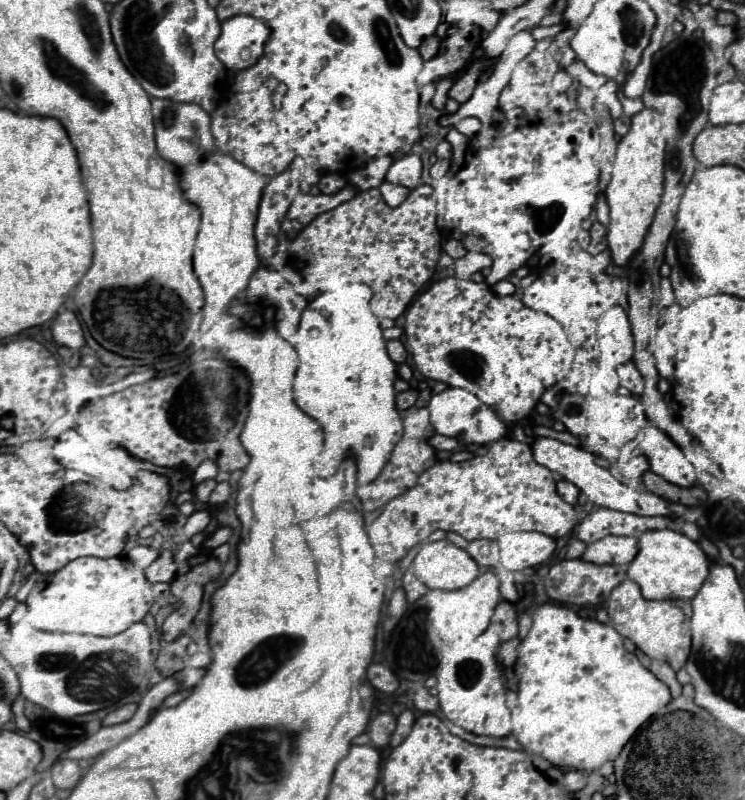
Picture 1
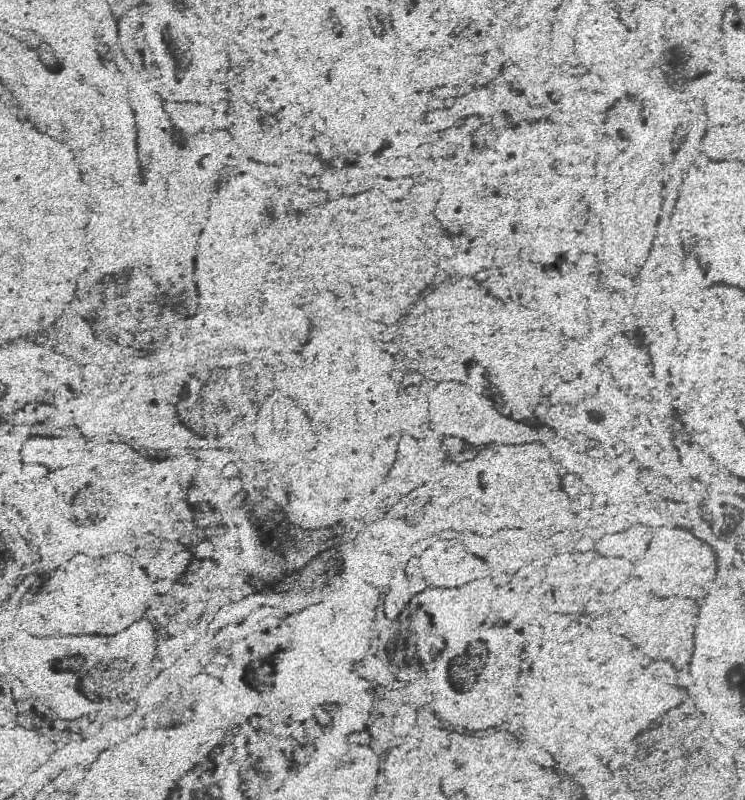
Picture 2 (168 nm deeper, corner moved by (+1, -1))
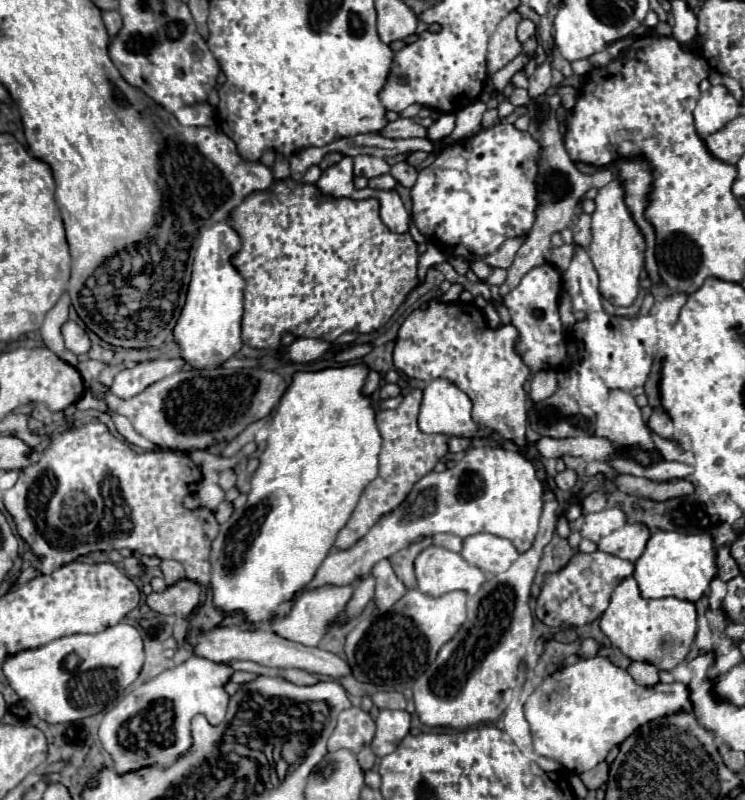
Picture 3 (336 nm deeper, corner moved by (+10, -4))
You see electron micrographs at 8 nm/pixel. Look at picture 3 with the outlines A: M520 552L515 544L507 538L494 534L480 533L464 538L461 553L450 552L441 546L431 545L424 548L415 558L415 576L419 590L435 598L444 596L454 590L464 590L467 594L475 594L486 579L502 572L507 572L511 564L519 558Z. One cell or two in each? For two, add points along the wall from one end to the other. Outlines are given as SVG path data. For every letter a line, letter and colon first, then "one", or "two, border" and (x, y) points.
A: two, border (461, 553), (467, 561), (472, 565), (476, 565), (487, 576)

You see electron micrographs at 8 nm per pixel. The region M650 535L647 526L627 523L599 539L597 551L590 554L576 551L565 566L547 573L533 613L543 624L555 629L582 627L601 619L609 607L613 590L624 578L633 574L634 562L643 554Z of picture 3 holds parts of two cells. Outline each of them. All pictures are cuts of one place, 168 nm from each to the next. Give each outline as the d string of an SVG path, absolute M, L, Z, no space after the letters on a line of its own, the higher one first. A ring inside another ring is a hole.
M627 523L599 539L597 548L600 552L612 554L622 560L634 563L643 554L651 531L639 523Z
M599 549L590 554L576 551L565 566L556 572L547 573L533 613L537 614L543 624L554 626L555 629L571 629L590 624L595 619L601 619L609 607L613 590L624 578L633 574L633 569L634 563L600 552Z

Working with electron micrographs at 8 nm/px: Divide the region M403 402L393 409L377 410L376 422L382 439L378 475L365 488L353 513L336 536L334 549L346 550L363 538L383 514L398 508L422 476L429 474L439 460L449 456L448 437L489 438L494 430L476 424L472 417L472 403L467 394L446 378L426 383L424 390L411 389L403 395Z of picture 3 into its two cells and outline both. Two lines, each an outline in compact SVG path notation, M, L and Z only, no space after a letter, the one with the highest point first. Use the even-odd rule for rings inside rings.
M436 378L422 390L423 400L420 403L418 428L425 434L441 434L446 437L458 438L489 438L495 436L494 430L476 424L472 417L472 403L467 394L457 388L446 378Z
M411 389L403 395L403 402L393 409L377 410L376 422L382 439L379 453L378 475L375 480L365 488L359 498L359 503L353 513L336 536L334 549L346 550L353 546L357 540L363 538L369 529L379 521L383 514L388 514L398 508L409 495L422 476L429 474L439 460L449 456L447 439L441 434L425 434L418 428L418 415L420 403L423 400L422 390Z

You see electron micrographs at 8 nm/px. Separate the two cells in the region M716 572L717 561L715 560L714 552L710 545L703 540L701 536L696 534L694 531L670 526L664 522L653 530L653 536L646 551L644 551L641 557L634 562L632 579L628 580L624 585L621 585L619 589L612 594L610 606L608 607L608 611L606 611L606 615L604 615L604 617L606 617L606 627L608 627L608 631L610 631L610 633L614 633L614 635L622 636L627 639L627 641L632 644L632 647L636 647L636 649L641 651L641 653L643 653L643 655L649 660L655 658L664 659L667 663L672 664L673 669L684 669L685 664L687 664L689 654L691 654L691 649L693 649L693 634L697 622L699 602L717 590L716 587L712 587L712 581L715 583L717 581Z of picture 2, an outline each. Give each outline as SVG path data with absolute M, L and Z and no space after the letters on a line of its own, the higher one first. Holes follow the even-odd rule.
M664 522L653 530L653 536L646 551L634 562L633 576L648 585L655 597L682 596L700 602L717 590L716 587L712 587L712 581L715 583L717 581L716 572L717 561L715 560L714 552L701 536L694 531L670 526Z
M632 576L612 594L606 611L606 627L610 633L622 636L647 659L664 659L675 670L684 669L693 649L699 602L688 597L655 597L648 585Z

